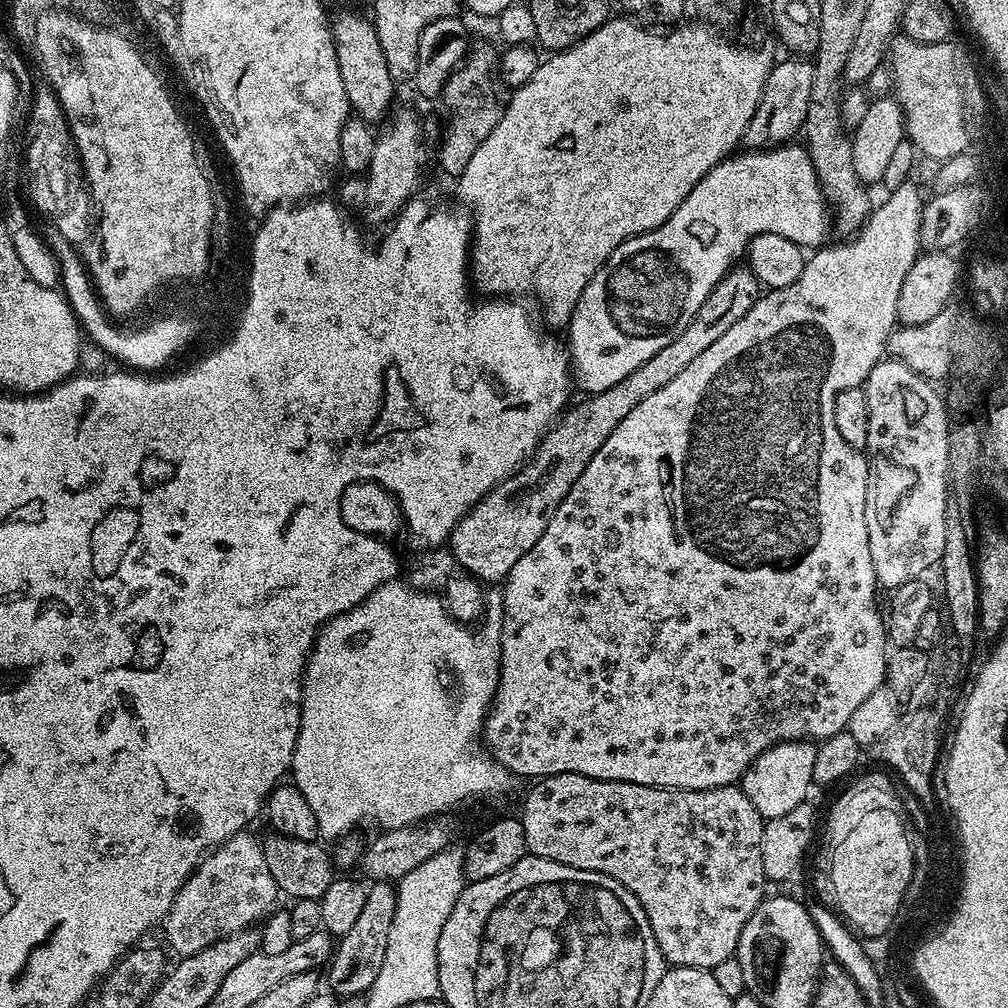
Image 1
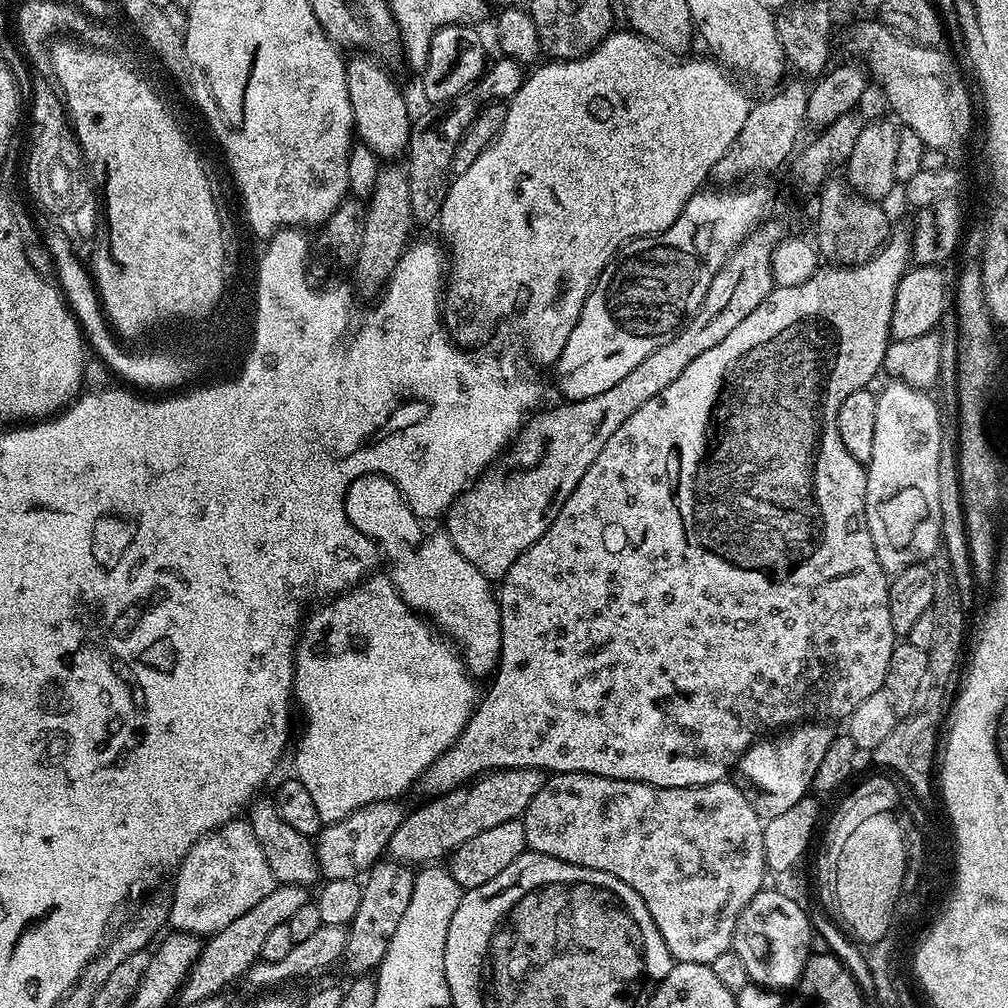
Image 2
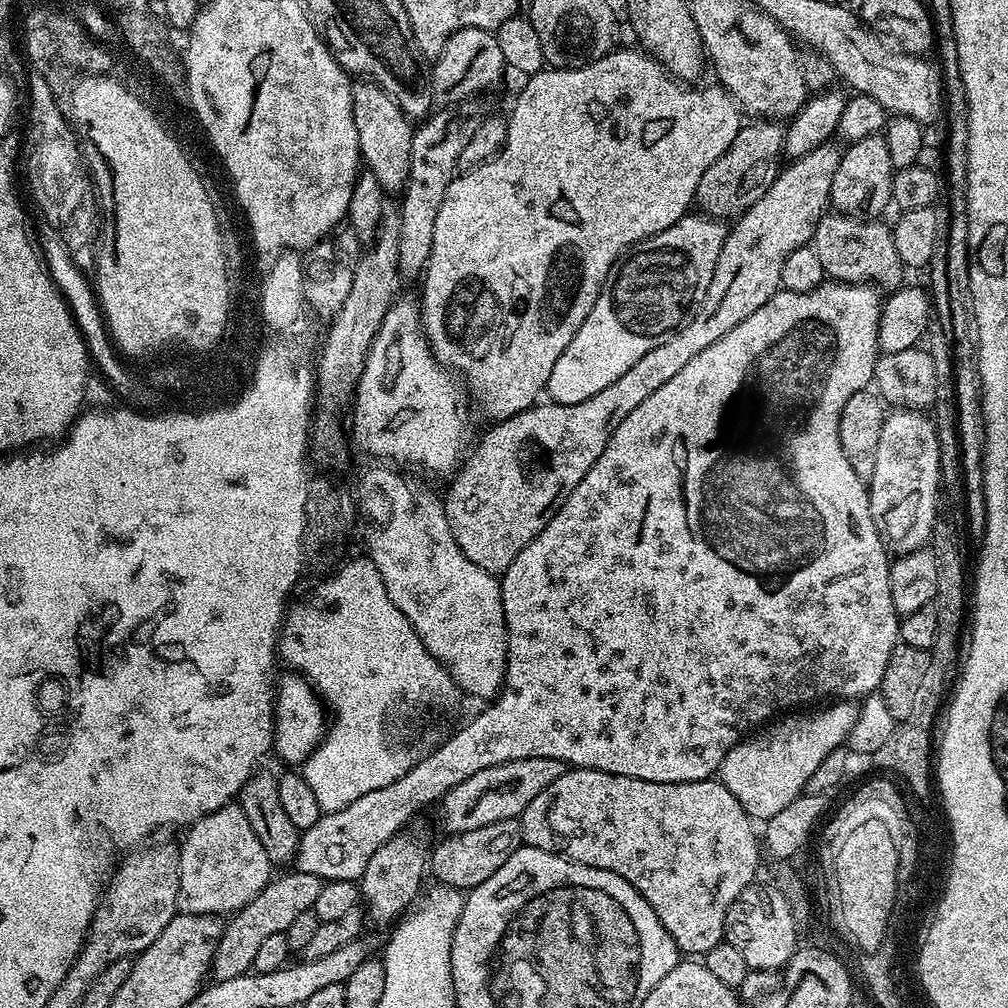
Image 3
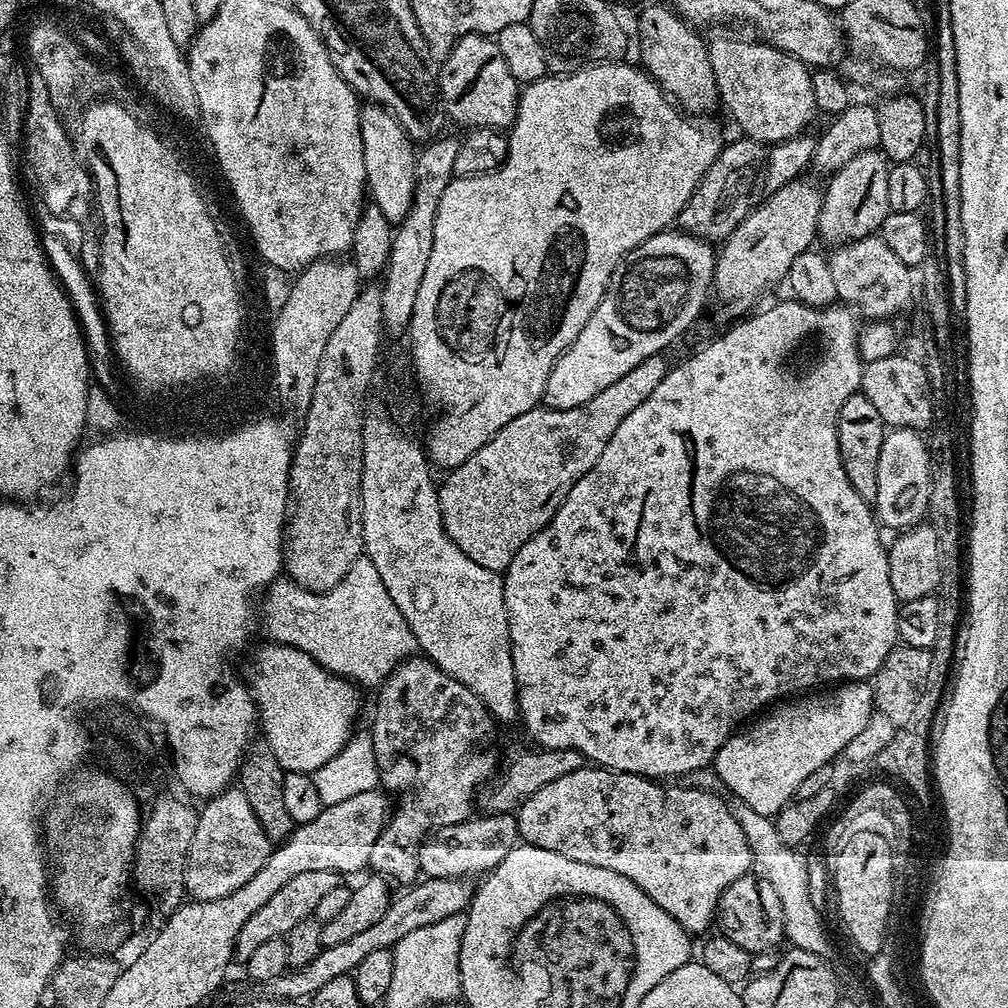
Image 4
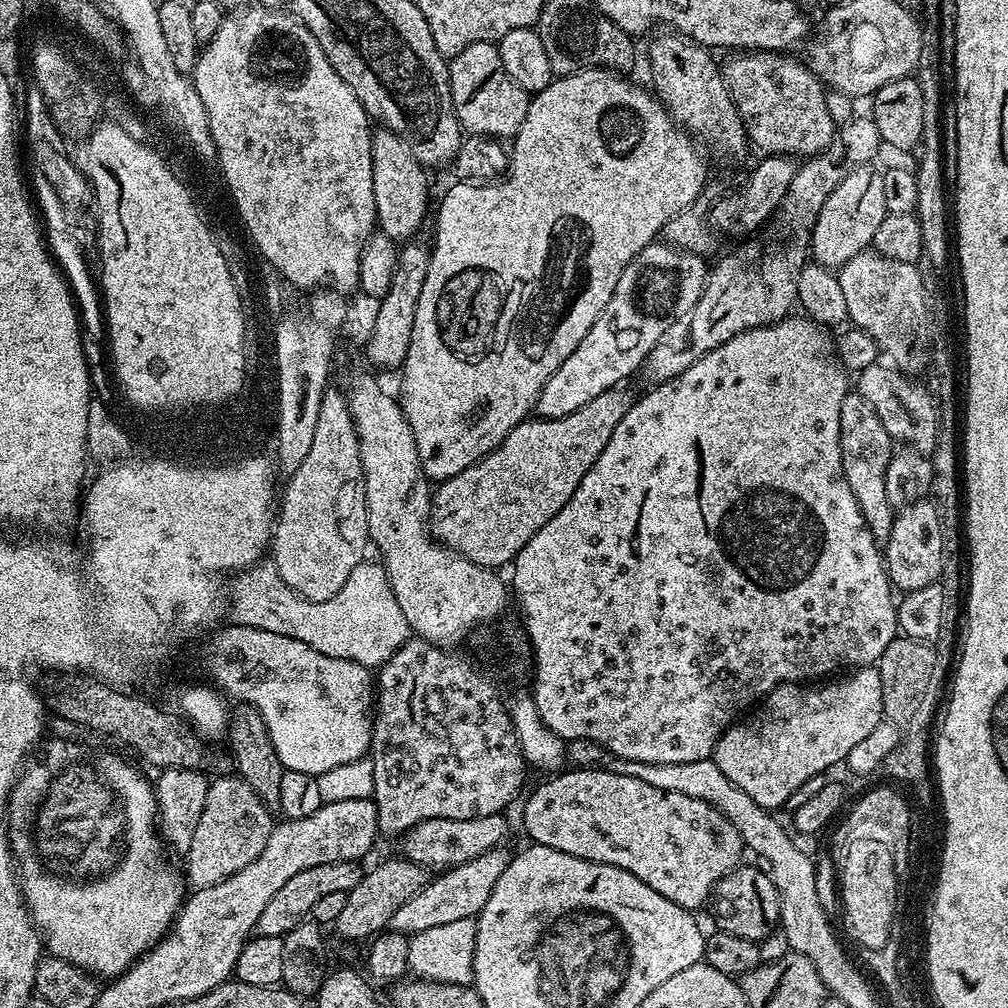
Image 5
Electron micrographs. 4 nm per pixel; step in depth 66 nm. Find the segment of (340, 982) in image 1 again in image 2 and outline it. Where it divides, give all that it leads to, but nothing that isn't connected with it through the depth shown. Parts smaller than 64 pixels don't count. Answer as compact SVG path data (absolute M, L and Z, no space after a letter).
M391 858L381 859L368 869L362 880L362 902L358 902L358 914L354 914L352 923L346 928L348 941L342 965L346 971L352 972L353 977L372 974L379 969L390 938L394 938L394 930L398 930L402 914L406 914L406 906L410 906L413 890L413 873Z

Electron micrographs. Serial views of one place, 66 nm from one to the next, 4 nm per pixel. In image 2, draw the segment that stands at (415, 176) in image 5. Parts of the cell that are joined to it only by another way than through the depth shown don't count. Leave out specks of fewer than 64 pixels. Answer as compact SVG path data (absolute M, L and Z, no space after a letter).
M356 54L346 64L346 90L350 94L352 126L359 143L370 146L374 154L381 158L400 158L405 155L413 117L408 116L408 104L400 93L398 85L392 81L387 70L368 54Z

